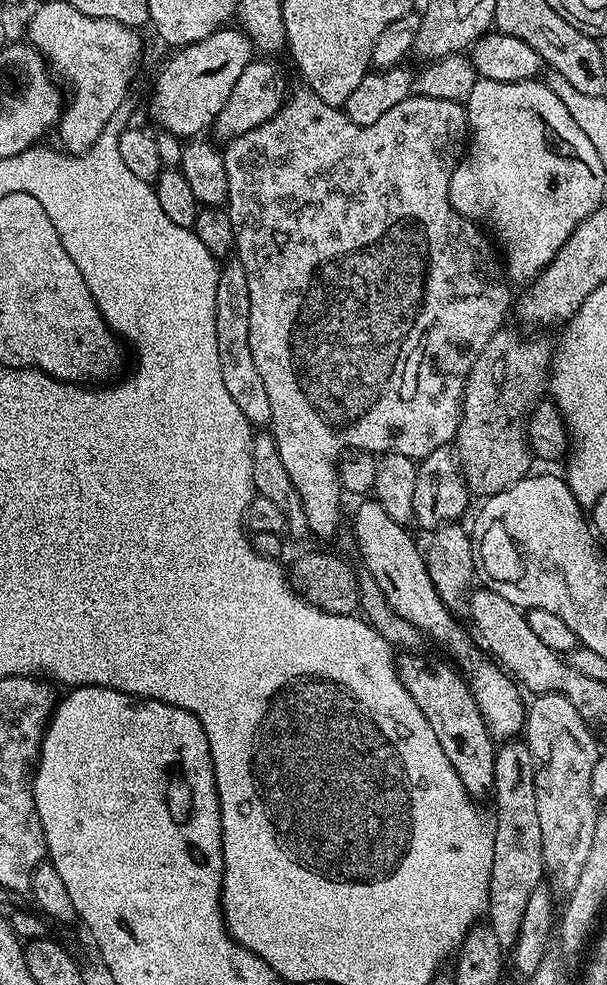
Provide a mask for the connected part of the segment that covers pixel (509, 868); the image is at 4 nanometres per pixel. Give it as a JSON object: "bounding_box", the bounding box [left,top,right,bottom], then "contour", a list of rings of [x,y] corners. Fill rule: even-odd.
{"bounding_box":[486,739,546,950],"contour":[[[523,739],[503,741],[496,748],[492,792],[496,796],[494,819],[494,870],[490,870],[490,894],[486,923],[494,930],[500,947],[508,950],[522,930],[522,918],[530,894],[541,887],[546,876],[543,860],[541,823],[538,822],[535,778],[538,771],[530,746]],[[542,879],[542,880],[540,880]]]}

